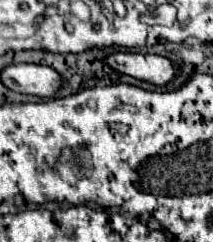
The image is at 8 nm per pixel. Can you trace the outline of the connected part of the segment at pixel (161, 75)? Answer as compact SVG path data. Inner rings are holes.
M116 52L106 58L106 62L132 78L156 84L156 86L166 86L178 72L178 66L172 64L164 56L156 54L138 54L138 52Z

